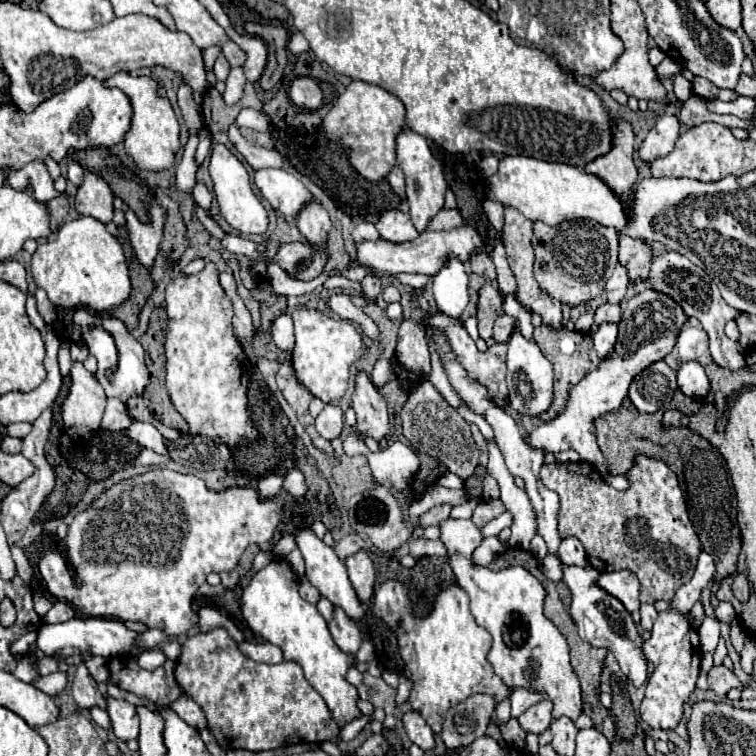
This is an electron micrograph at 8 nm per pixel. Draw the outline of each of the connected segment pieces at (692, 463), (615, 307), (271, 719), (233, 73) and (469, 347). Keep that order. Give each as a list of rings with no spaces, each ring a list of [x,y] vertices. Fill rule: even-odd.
[[[626,397],[622,407],[616,411],[610,411],[606,415],[600,415],[594,421],[596,427],[596,439],[598,447],[606,459],[608,471],[612,475],[624,475],[638,453],[644,453],[648,457],[664,461],[680,479],[680,487],[684,491],[690,521],[700,537],[702,549],[712,549],[712,557],[716,563],[716,575],[714,581],[720,583],[724,577],[732,575],[736,571],[736,559],[740,553],[740,529],[736,523],[736,493],[730,483],[730,475],[726,469],[726,461],[720,455],[716,447],[712,447],[706,439],[702,439],[698,433],[692,433],[684,427],[664,427],[662,415],[666,409],[660,409],[656,413],[640,413],[630,399]]]
[[[604,303],[596,309],[596,317],[594,317],[594,325],[592,331],[600,325],[600,323],[618,323],[620,321],[620,305],[618,303]]]
[[[216,627],[206,633],[196,633],[182,643],[182,653],[176,663],[176,681],[182,691],[192,697],[208,719],[208,729],[224,749],[248,749],[268,751],[296,743],[338,743],[340,727],[334,723],[324,699],[306,681],[302,667],[294,661],[282,661],[278,665],[262,665],[242,655],[238,643],[224,627]]]
[[[232,67],[232,69],[230,69],[230,75],[228,75],[228,79],[226,79],[224,101],[226,101],[228,105],[238,103],[238,101],[240,101],[240,97],[242,97],[244,85],[246,85],[246,77],[244,77],[242,67]]]
[[[440,311],[430,313],[430,319],[426,319],[426,323],[430,323],[430,327],[434,327],[434,331],[438,331],[440,335],[446,335],[446,341],[450,343],[450,351],[454,351],[454,357],[458,359],[458,363],[462,363],[462,367],[466,367],[466,375],[470,375],[470,379],[478,379],[478,383],[482,383],[488,389],[490,399],[494,399],[494,403],[498,403],[500,407],[508,405],[508,389],[506,389],[506,345],[494,345],[488,347],[486,353],[480,353],[476,349],[476,343],[470,339],[470,335],[466,333],[464,325],[460,323],[460,319],[450,319],[450,315],[442,315]]]

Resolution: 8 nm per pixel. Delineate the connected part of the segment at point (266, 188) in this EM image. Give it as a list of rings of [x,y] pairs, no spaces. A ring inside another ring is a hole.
[[[266,167],[254,171],[254,183],[260,189],[262,197],[280,213],[286,215],[288,221],[296,217],[296,213],[312,199],[312,193],[288,171]]]

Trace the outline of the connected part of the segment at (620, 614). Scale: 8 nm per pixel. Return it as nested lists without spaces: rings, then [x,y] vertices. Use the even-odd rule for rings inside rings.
[[[564,567],[564,583],[572,591],[572,605],[570,605],[570,615],[578,627],[578,633],[584,641],[588,641],[594,647],[604,647],[614,653],[616,661],[620,663],[622,673],[628,677],[628,683],[634,687],[644,687],[648,681],[648,661],[644,657],[644,639],[638,633],[638,627],[632,621],[632,615],[624,609],[624,605],[602,591],[596,581],[598,581],[598,571],[594,567]]]

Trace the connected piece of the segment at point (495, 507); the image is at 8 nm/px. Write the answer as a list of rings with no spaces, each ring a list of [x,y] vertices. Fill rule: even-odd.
[[[482,501],[476,511],[472,513],[472,521],[476,527],[484,527],[488,521],[492,521],[494,517],[502,515],[506,511],[502,501]]]

